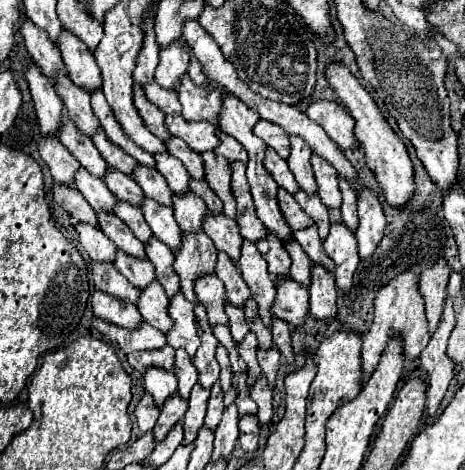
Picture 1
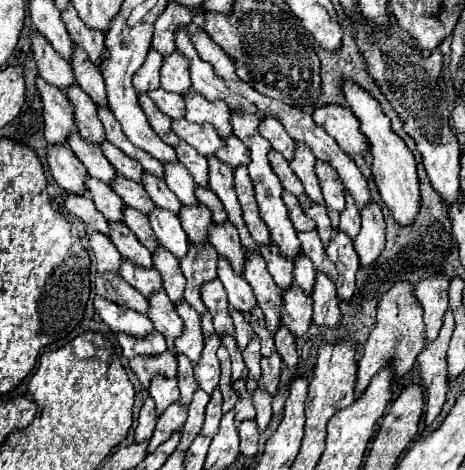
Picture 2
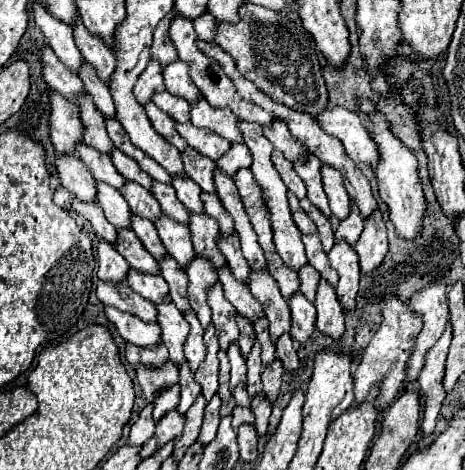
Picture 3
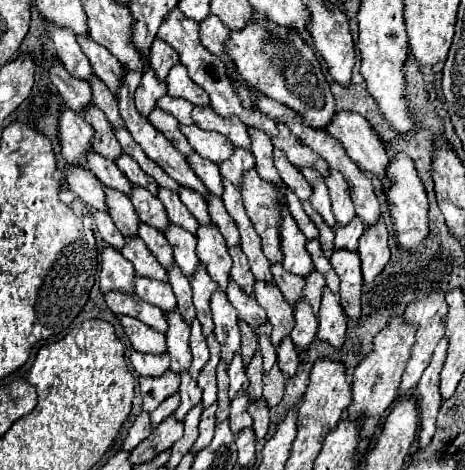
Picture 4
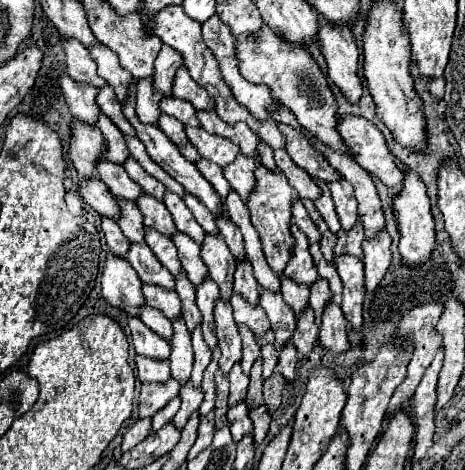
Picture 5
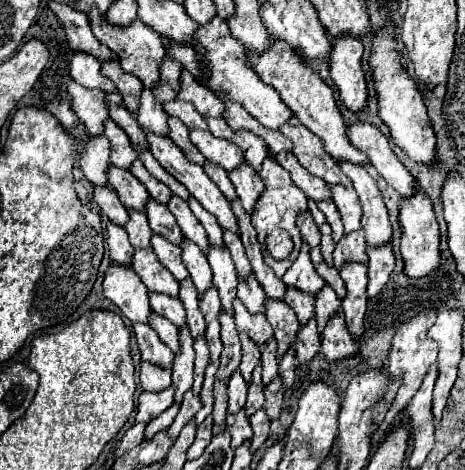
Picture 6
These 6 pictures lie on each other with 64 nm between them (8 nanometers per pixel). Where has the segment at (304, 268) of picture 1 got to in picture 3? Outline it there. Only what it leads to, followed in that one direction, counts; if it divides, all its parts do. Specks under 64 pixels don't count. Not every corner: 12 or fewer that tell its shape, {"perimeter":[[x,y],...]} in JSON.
{"perimeter":[[306,264],[300,276],[300,292],[314,304],[320,272]]}

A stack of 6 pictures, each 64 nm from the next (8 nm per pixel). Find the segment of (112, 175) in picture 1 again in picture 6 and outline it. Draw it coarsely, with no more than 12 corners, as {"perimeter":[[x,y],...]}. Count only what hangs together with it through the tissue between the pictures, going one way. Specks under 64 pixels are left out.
{"perimeter":[[150,200],[146,216],[154,234],[180,246],[184,234],[168,206]]}

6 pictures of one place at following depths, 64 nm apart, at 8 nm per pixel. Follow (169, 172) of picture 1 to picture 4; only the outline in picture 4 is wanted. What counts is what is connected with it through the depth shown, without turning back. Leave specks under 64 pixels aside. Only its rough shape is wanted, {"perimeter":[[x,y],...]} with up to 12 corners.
{"perimeter":[[180,188],[180,200],[200,224],[212,224],[208,204],[198,192]]}

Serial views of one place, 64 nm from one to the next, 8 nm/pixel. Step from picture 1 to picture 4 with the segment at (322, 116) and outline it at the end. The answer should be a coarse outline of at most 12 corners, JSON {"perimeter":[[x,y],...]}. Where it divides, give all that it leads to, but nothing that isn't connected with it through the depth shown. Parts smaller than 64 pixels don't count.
{"perimeter":[[336,112],[326,132],[384,184],[386,146],[364,116]]}

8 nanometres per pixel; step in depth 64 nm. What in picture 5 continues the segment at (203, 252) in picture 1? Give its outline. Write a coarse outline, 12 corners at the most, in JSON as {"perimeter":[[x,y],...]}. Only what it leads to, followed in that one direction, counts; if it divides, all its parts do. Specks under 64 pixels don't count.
{"perimeter":[[214,280],[196,288],[202,312],[202,332],[210,350],[218,348],[214,306],[218,294]]}

